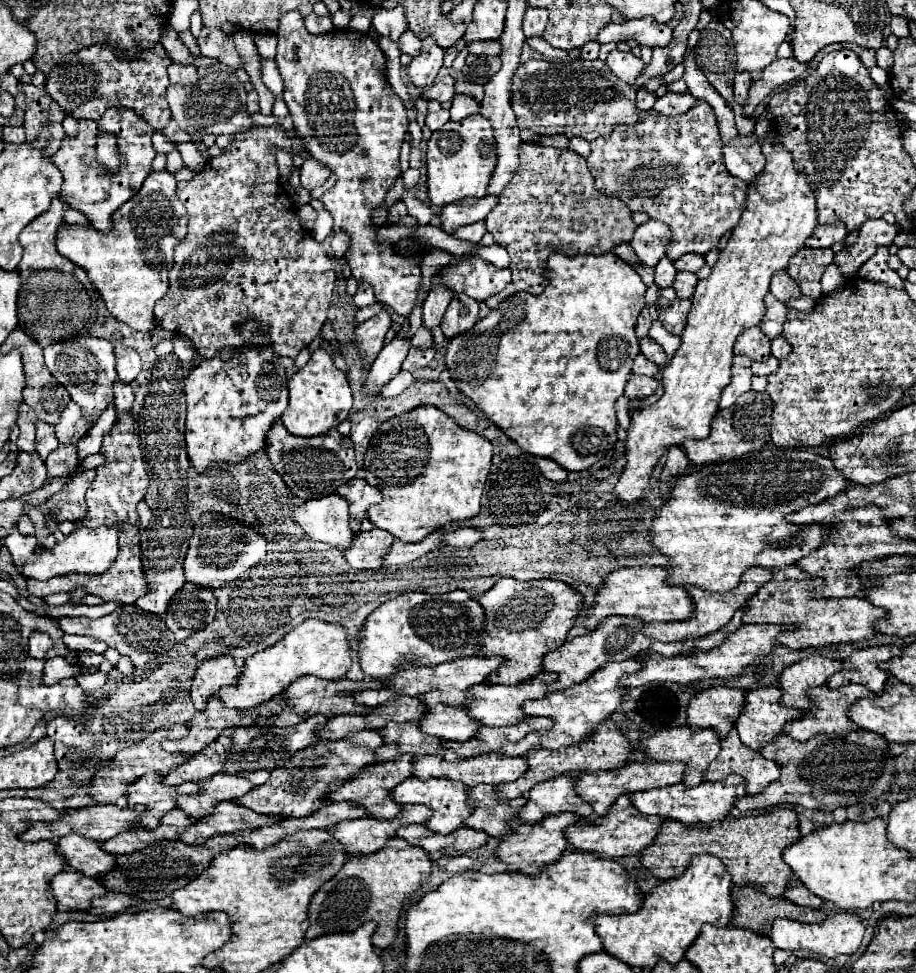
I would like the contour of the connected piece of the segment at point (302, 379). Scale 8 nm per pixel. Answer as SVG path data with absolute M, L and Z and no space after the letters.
M321 347L311 355L309 363L289 379L287 389L289 389L289 405L283 411L281 421L285 429L297 437L325 435L329 429L337 427L347 419L347 413L353 403L351 387L345 379L345 373L341 373L335 367L331 355Z

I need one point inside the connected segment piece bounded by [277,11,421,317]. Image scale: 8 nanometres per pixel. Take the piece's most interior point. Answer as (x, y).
(339, 78)

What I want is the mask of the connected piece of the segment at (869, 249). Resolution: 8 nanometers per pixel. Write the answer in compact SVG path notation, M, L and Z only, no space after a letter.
M869 219L863 223L855 243L851 243L843 251L835 253L833 265L841 267L841 275L845 275L845 279L849 279L875 253L877 247L881 247L881 245L889 247L893 243L895 235L897 235L895 225L889 225L883 219Z

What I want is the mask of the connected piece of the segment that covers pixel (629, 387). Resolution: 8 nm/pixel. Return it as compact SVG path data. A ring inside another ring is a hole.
M631 375L629 383L625 385L625 395L629 399L645 399L649 395L655 393L657 389L657 379L653 377L645 377L645 375Z

